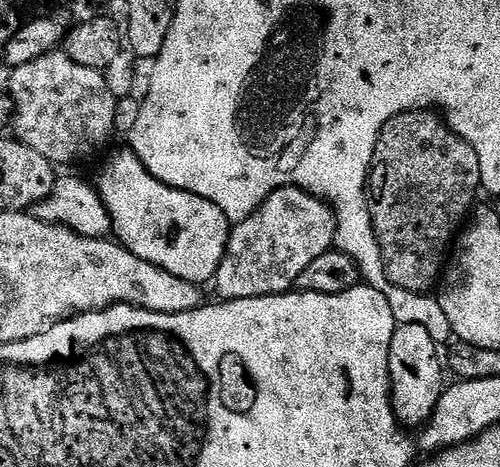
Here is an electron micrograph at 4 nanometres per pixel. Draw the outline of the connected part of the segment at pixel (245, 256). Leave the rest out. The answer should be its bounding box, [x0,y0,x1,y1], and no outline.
[214,186,336,302]

